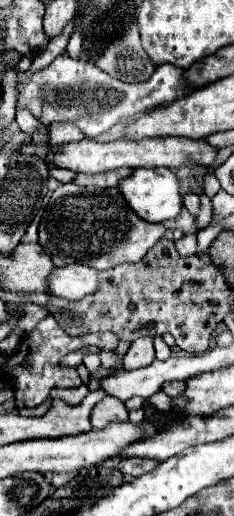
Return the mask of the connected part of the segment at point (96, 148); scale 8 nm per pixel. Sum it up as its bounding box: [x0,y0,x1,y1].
[24,137,218,173]

